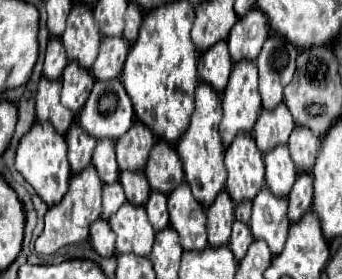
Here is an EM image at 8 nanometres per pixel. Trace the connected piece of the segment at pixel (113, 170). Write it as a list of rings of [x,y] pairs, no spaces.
[[[99,140],[93,152],[93,166],[97,168],[105,184],[115,184],[119,180],[119,168],[115,162],[115,144],[111,140]]]

